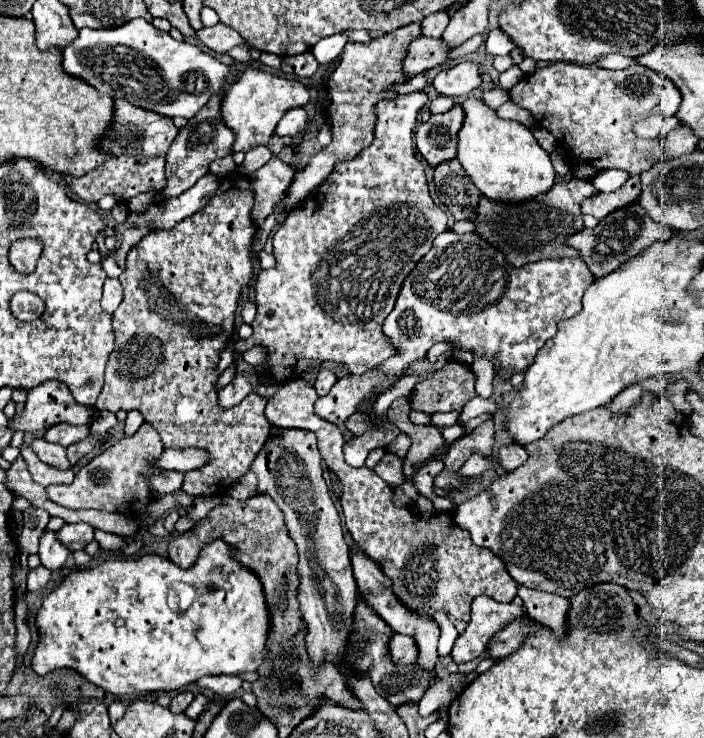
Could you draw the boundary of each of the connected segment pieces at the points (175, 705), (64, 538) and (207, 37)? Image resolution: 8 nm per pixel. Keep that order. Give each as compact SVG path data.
M182 690L182 692L178 692L174 698L172 698L172 702L170 702L170 712L184 712L186 710L186 706L190 704L194 700L194 694L190 692L190 690Z
M84 522L64 524L58 530L58 540L62 544L66 544L72 552L74 550L84 550L84 546L94 540L94 528L90 524L84 524Z
M218 22L216 26L210 26L210 28L202 28L198 32L198 38L212 50L212 52L228 52L230 48L234 46L246 46L250 50L250 56L252 60L258 60L260 58L260 50L250 46L236 30L232 30L230 26Z

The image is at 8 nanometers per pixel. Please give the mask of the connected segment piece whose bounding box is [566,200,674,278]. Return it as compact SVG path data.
M636 200L636 204L620 208L612 214L608 214L606 218L602 218L596 228L592 228L592 230L584 228L578 234L570 236L570 240L566 244L578 248L580 254L582 254L582 260L588 264L590 272L596 278L602 278L602 276L614 272L622 262L630 260L638 252L646 250L650 244L654 244L658 240L672 238L672 236L674 236L672 228L666 228L664 224L658 224L656 220L650 220L650 216L646 216L646 212L642 212L640 200Z

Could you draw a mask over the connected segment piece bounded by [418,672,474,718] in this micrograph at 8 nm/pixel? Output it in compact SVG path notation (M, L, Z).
M470 672L470 674L452 674L452 676L448 676L446 680L438 680L436 682L436 686L434 688L428 688L428 692L422 696L422 700L418 702L418 714L420 716L430 716L436 708L440 708L440 706L448 706L450 704L450 700L452 700L452 694L450 694L450 690L454 688L454 686L458 686L462 680L474 680L474 672Z

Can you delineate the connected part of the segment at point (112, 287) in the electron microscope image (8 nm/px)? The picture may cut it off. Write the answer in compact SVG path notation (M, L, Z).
M108 278L104 282L104 296L102 296L102 310L114 314L122 302L122 286L116 278Z

